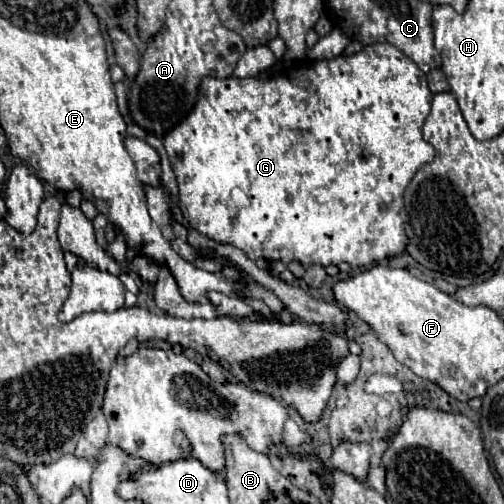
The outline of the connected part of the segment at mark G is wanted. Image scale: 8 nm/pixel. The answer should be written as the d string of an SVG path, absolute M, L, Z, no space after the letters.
M390 43L368 45L360 53L354 53L350 57L340 55L334 59L302 63L292 67L288 75L280 75L270 81L262 81L256 77L248 77L248 79L204 77L198 87L198 101L194 109L164 137L164 147L168 151L172 167L176 163L180 211L192 229L210 237L212 241L242 249L252 261L260 257L268 261L280 259L284 263L300 261L304 267L310 267L314 263L328 267L346 261L352 267L370 267L374 263L384 261L386 257L398 255L408 245L408 237L404 233L404 215L402 215L404 189L408 187L414 173L422 165L426 165L426 161L434 159L434 147L422 137L422 125L430 113L432 97L434 95L428 89L426 75L416 67L416 63L410 57L406 57L400 49L396 49Z

